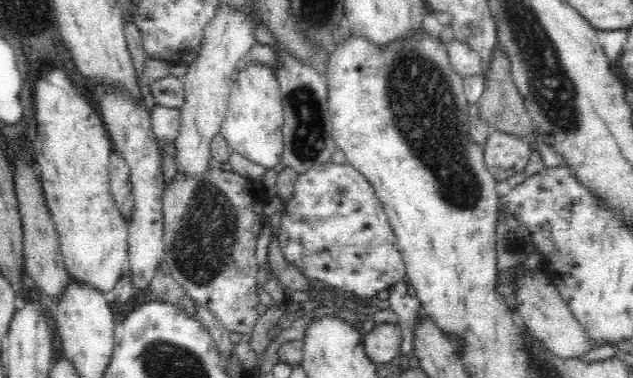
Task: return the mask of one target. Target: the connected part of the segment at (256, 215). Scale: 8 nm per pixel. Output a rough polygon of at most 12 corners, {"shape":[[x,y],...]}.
{"shape":[[235,170],[163,188],[164,259],[230,333],[253,333],[269,201]]}

